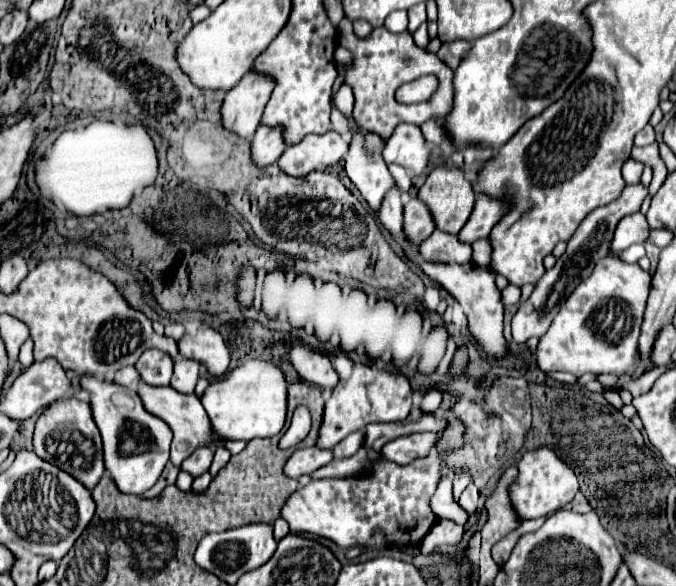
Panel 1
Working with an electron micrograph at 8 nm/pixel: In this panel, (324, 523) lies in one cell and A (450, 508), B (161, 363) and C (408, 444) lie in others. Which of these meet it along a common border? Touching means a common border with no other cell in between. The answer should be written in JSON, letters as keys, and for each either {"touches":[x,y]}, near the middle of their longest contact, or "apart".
{"A":{"touches":[432,495]},"B":"apart","C":{"touches":[409,462]}}

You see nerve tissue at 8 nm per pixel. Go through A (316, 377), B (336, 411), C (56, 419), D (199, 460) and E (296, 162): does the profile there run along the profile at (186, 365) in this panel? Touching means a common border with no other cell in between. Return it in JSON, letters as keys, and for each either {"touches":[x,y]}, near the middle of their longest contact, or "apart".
{"A":"apart","B":"apart","C":"apart","D":"apart","E":"apart"}

